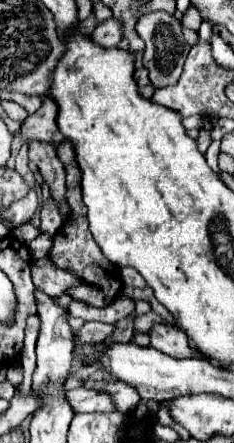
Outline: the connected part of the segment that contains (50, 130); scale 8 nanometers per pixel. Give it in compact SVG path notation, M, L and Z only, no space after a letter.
M46 97L44 105L22 123L18 135L26 143L36 141L36 139L46 141L46 143L62 141L62 133L56 127L56 105L54 105L54 101L50 97Z

